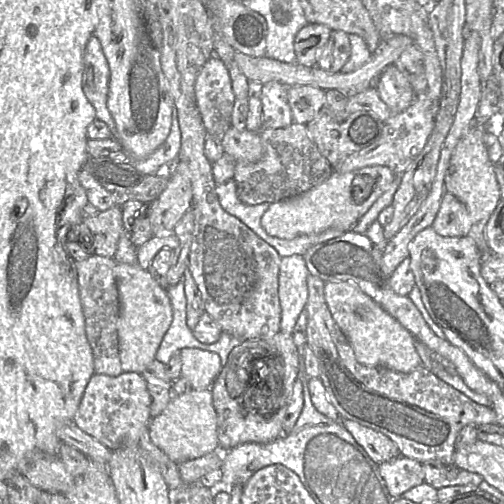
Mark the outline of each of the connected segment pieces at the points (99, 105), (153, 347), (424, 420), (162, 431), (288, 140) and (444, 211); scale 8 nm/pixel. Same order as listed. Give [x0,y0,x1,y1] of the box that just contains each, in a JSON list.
[[82,35,118,140],[115,263,173,373],[307,274,497,464],[148,389,219,463],[233,122,332,204],[432,191,471,237]]

